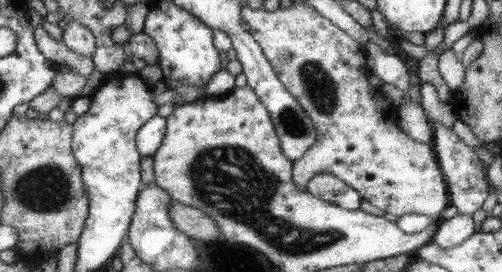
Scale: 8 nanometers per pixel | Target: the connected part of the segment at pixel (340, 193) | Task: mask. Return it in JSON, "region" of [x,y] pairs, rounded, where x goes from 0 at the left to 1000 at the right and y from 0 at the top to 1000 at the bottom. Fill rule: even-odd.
{"region":[[[639,632],[639,640],[622,647],[608,691],[620,717],[637,735],[687,768],[713,768],[719,735],[719,721],[713,721],[703,691],[653,632]]]}

